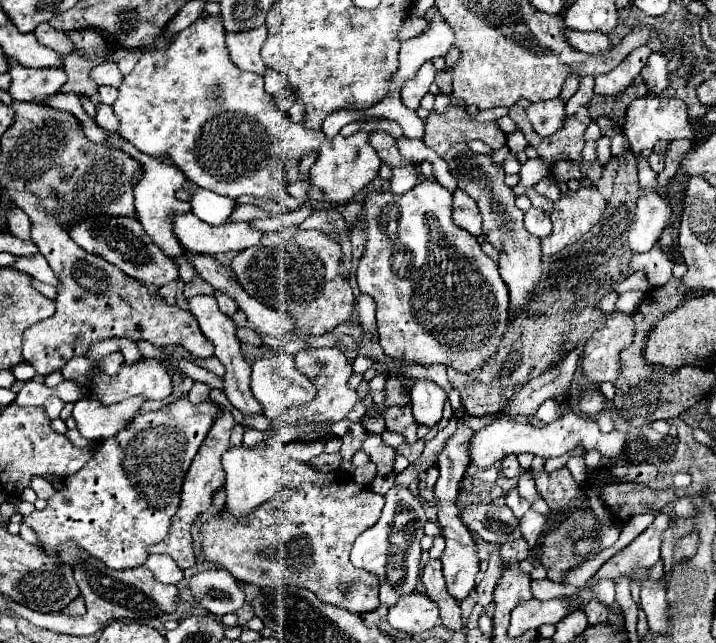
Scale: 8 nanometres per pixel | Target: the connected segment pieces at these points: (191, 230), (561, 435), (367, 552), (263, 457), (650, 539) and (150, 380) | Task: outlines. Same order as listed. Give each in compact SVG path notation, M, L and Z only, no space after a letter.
M182 214L174 218L174 234L184 248L214 256L252 248L262 240L264 232L250 222L232 222L216 228L204 224L194 214Z
M566 406L566 412L560 420L556 420L556 422L544 426L544 428L536 428L532 424L518 424L508 414L504 414L504 416L492 414L492 416L488 416L488 424L472 436L470 460L472 460L472 466L476 466L476 468L490 468L494 462L502 460L508 454L528 452L528 454L534 454L534 456L552 458L552 456L562 456L562 454L566 454L566 452L570 452L578 446L582 446L586 452L596 450L606 458L618 458L618 456L624 454L626 442L628 442L628 432L612 430L610 434L604 434L604 432L598 430L596 418L580 418L568 406Z
M392 486L386 494L386 506L378 524L366 530L354 544L350 560L356 568L368 570L378 576L380 582L380 604L384 608L392 608L402 596L412 594L420 574L420 556L422 556L422 534L424 534L426 514L420 500L402 486Z
M238 446L238 448L230 448L222 456L222 466L224 466L224 474L226 474L226 486L224 486L226 488L226 506L224 506L224 510L230 514L230 518L234 522L242 520L254 508L272 500L280 492L278 476L280 476L280 470L286 460L288 460L288 456L284 454L284 448L254 450L248 446Z
M656 516L654 522L632 540L622 552L614 554L588 582L594 584L602 578L610 578L616 582L620 576L630 576L636 568L650 568L660 560L660 536L668 528L670 516Z
M146 358L134 366L124 364L118 376L96 374L88 386L92 388L92 396L98 396L104 404L120 402L130 396L164 400L172 392L172 378L168 376L164 362Z

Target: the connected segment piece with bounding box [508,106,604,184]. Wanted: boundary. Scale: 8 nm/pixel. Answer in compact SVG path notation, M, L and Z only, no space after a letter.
M512 106L508 116L510 116L510 118L516 122L518 130L520 130L520 132L526 136L528 144L530 144L532 148L536 148L536 150L538 150L538 158L544 162L544 166L546 166L546 168L550 168L550 170L552 170L552 168L556 166L556 162L560 162L560 160L570 160L570 162L578 164L580 172L586 172L586 178L588 178L588 180L592 180L592 184L596 184L596 182L600 180L602 170L604 170L604 164L600 164L600 162L584 164L584 162L582 162L584 130L586 130L586 126L592 122L592 118L590 118L590 114L588 114L588 108L580 108L580 112L576 112L574 116L566 116L564 126L562 126L562 128L560 128L556 134L552 134L552 136L540 136L540 134L536 134L536 132L534 132L534 128L532 128L532 124L530 124L530 122L528 122L528 118L526 118L524 108L520 108L520 106Z

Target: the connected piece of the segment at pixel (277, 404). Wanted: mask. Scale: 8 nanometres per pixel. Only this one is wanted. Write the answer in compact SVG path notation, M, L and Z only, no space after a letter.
M278 354L274 358L264 358L252 364L252 394L264 406L264 416L278 418L290 408L300 408L314 400L316 386L310 382L308 376L300 374L294 368L294 356Z

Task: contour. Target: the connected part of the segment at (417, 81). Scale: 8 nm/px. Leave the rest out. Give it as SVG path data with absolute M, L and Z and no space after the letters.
M426 62L426 64L420 66L416 76L404 84L404 88L402 88L402 104L408 110L418 110L422 96L428 94L428 88L430 88L430 84L434 80L434 74L436 74L436 70L434 70L432 62Z

